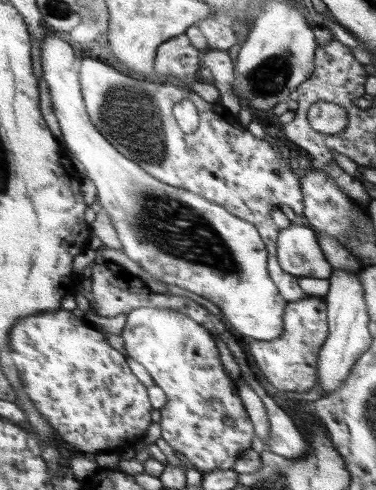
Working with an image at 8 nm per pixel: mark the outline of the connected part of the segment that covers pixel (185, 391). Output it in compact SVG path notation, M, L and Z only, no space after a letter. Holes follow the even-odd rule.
M140 307L127 314L126 324L120 336L125 340L127 356L141 363L154 383L166 393L166 405L160 409L159 424L162 438L190 467L198 469L203 474L231 469L239 456L251 448L251 439L255 433L253 423L239 398L235 381L225 373L219 349L213 337L207 333L207 329L175 309ZM225 416L233 419L233 425L226 425L223 422Z

